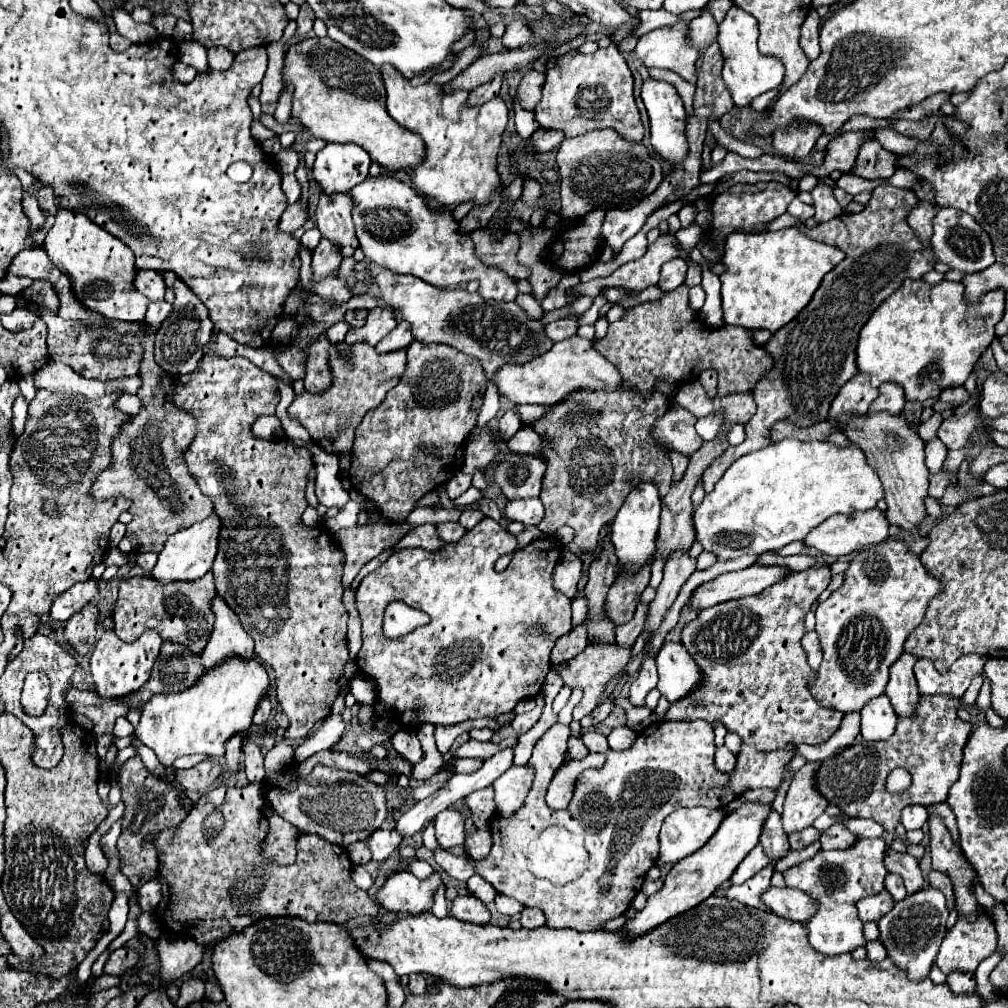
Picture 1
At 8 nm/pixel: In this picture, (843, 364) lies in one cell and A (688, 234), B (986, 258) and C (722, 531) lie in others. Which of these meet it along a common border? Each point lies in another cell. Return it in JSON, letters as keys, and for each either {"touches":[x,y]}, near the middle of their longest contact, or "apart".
{"A":"apart","B":{"touches":[932,254]},"C":{"touches":[735,460]}}

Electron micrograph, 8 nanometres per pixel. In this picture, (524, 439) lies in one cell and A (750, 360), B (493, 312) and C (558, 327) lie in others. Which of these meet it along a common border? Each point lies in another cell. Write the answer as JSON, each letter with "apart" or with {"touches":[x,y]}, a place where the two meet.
{"A":{"touches":[539,437]},"B":"apart","C":"apart"}

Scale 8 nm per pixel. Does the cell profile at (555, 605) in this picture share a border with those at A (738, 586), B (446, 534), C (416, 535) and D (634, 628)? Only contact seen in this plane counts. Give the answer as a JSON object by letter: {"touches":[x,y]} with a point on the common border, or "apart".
{"A":"apart","B":{"touches":[455,541]},"C":{"touches":[421,547]},"D":"apart"}

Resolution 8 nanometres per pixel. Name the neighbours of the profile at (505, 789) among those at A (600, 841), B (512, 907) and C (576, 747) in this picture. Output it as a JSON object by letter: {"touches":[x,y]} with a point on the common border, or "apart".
{"A":{"touches":[525,796]},"B":"apart","C":"apart"}

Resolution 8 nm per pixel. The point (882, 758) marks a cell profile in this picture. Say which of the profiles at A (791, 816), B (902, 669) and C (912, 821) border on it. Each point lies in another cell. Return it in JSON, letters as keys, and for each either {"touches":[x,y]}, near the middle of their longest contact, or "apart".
{"A":{"touches":[815,786]},"B":{"touches":[914,709]},"C":{"touches":[908,805]}}

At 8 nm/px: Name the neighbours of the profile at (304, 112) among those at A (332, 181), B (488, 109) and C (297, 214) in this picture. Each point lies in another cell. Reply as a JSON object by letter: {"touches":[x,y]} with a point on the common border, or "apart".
{"A":{"touches":[356,144]},"B":{"touches":[399,123]},"C":"apart"}

